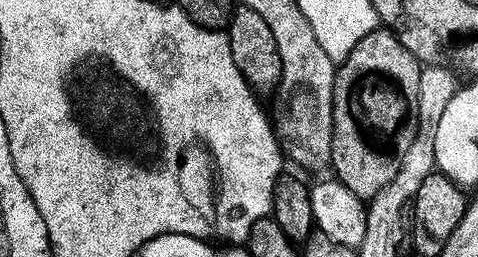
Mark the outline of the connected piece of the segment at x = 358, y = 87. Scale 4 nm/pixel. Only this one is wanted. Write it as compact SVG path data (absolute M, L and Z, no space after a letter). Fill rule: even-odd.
M377 28L371 30L366 36L362 36L362 40L358 40L358 44L354 44L354 48L345 57L344 61L339 63L336 68L336 79L334 80L334 100L332 101L332 161L331 169L336 169L334 178L337 182L342 183L346 188L354 194L354 196L371 200L377 197L388 184L394 181L398 175L399 169L402 168L403 157L406 156L407 149L410 148L412 138L416 134L418 122L416 113L419 110L419 76L422 69L420 59L411 54L409 50L402 44L402 40L398 40L398 36L387 28Z

